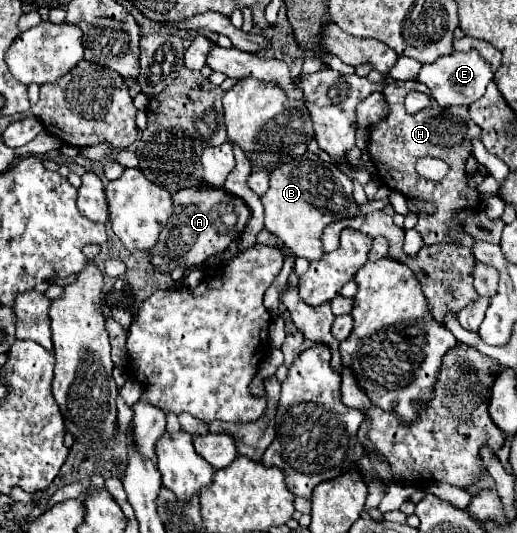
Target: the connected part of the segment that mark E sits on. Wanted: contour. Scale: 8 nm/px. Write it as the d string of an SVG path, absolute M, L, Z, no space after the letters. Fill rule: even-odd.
M454 50L452 54L438 58L438 62L422 66L422 70L418 74L418 80L430 88L432 96L436 98L436 102L440 106L452 106L452 104L470 106L472 102L476 102L484 94L486 84L492 78L494 78L494 74L492 74L490 66L482 60L482 56L476 50L468 50L468 52Z

